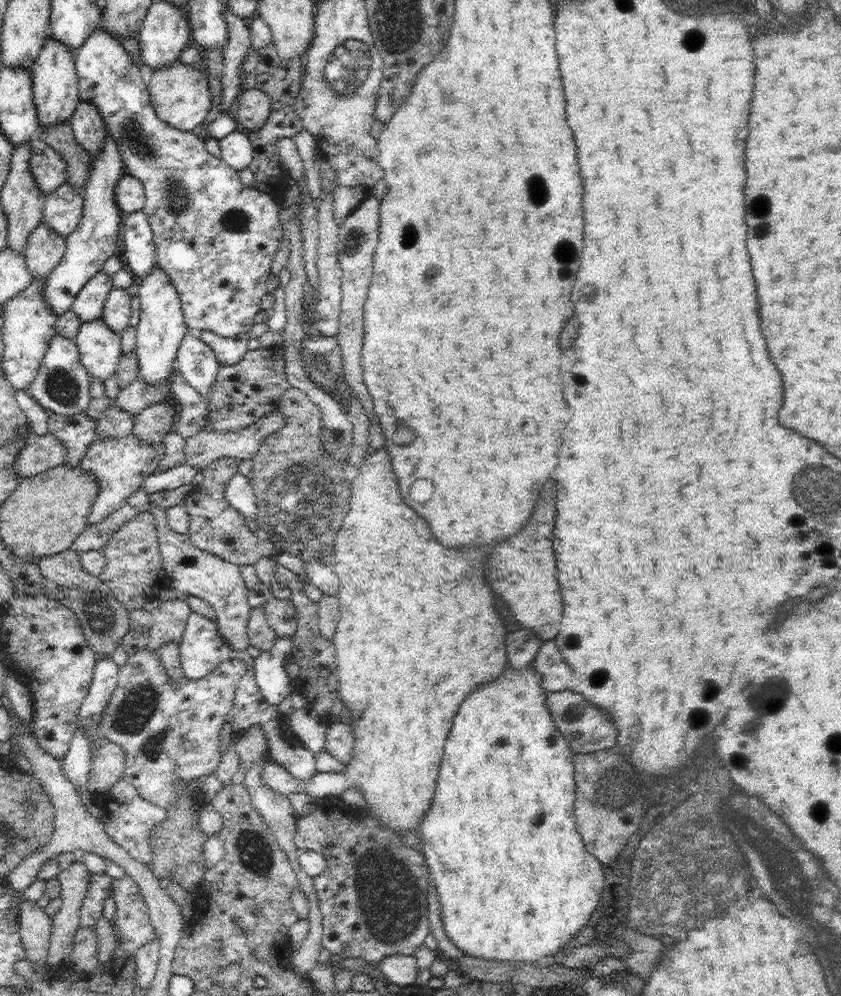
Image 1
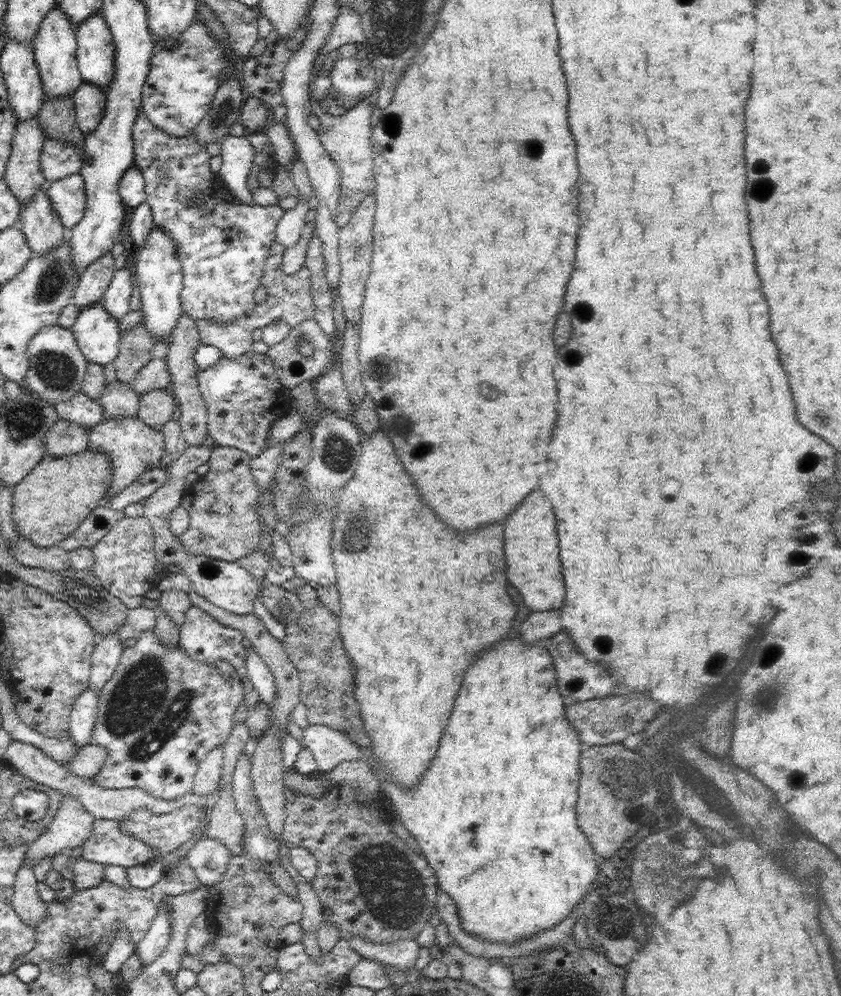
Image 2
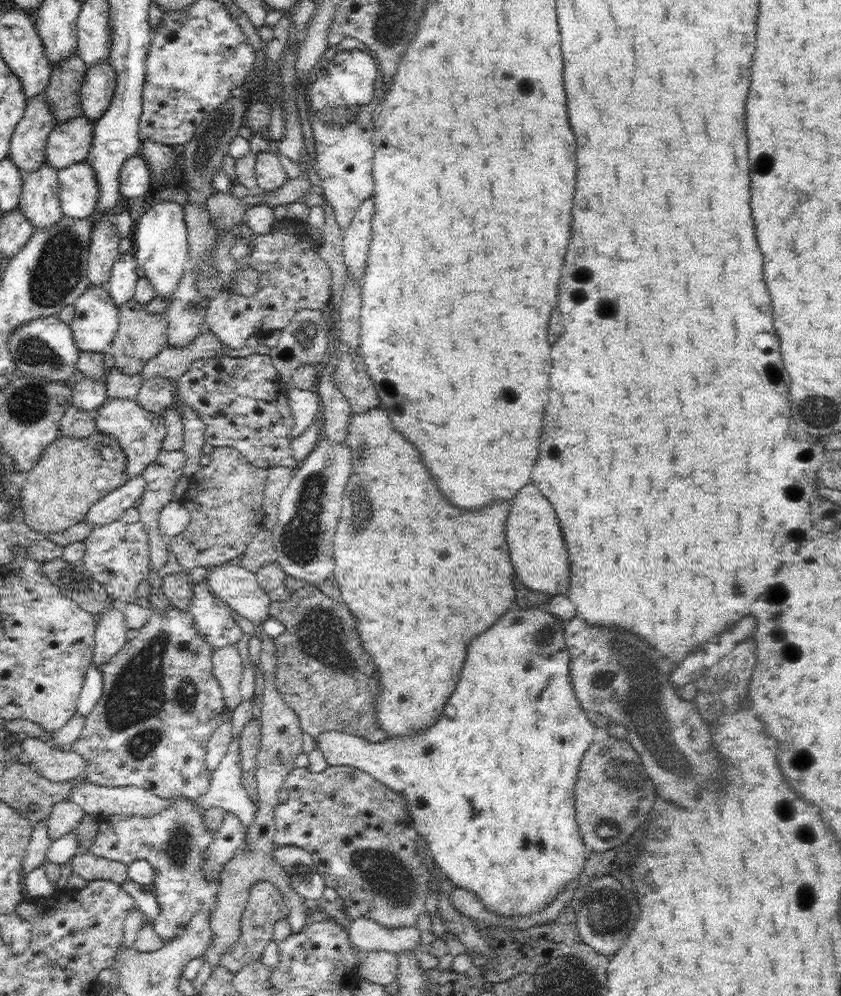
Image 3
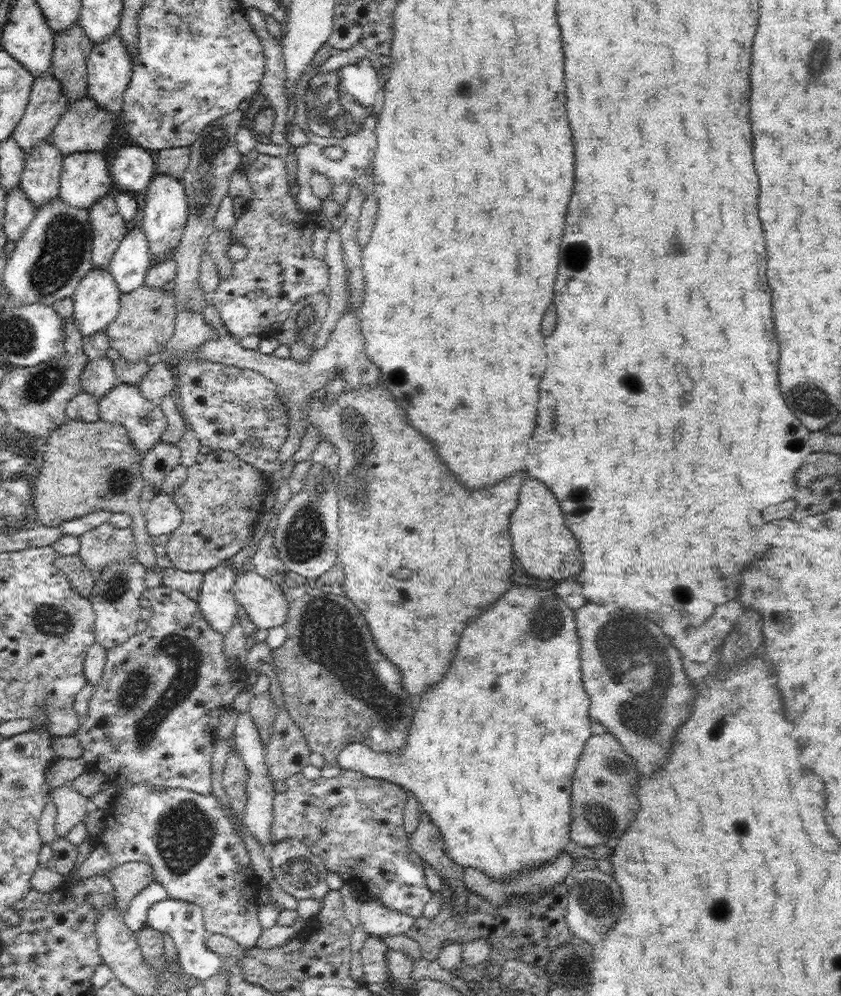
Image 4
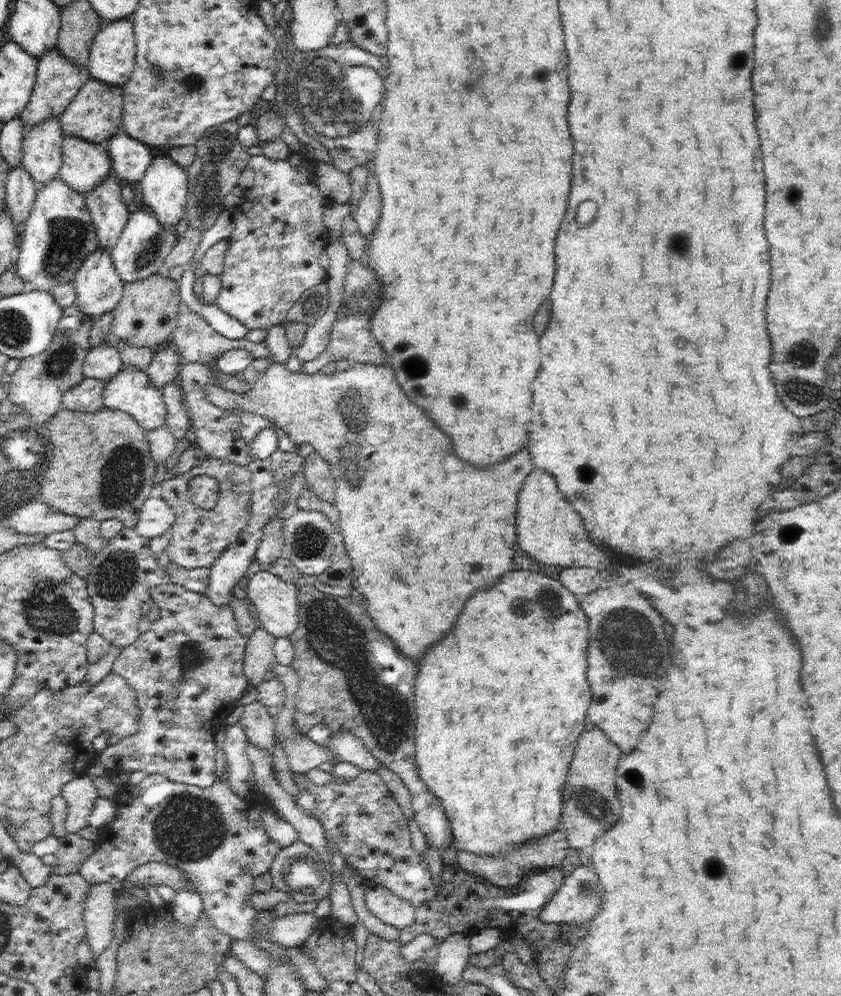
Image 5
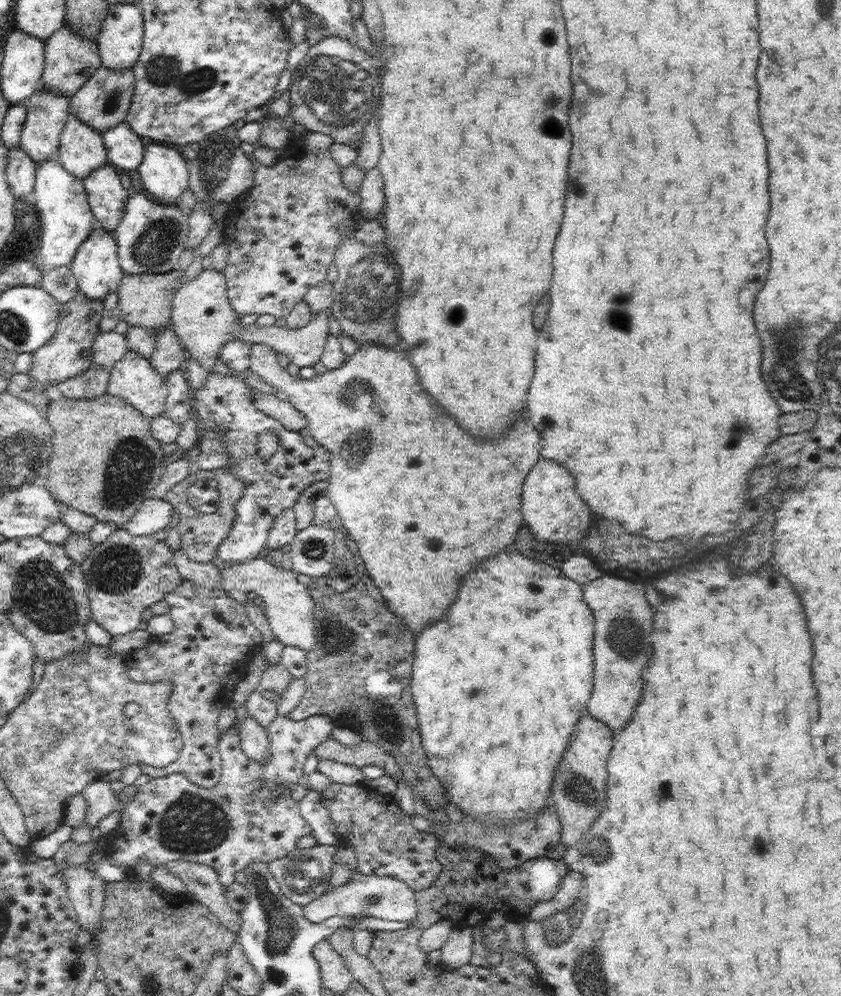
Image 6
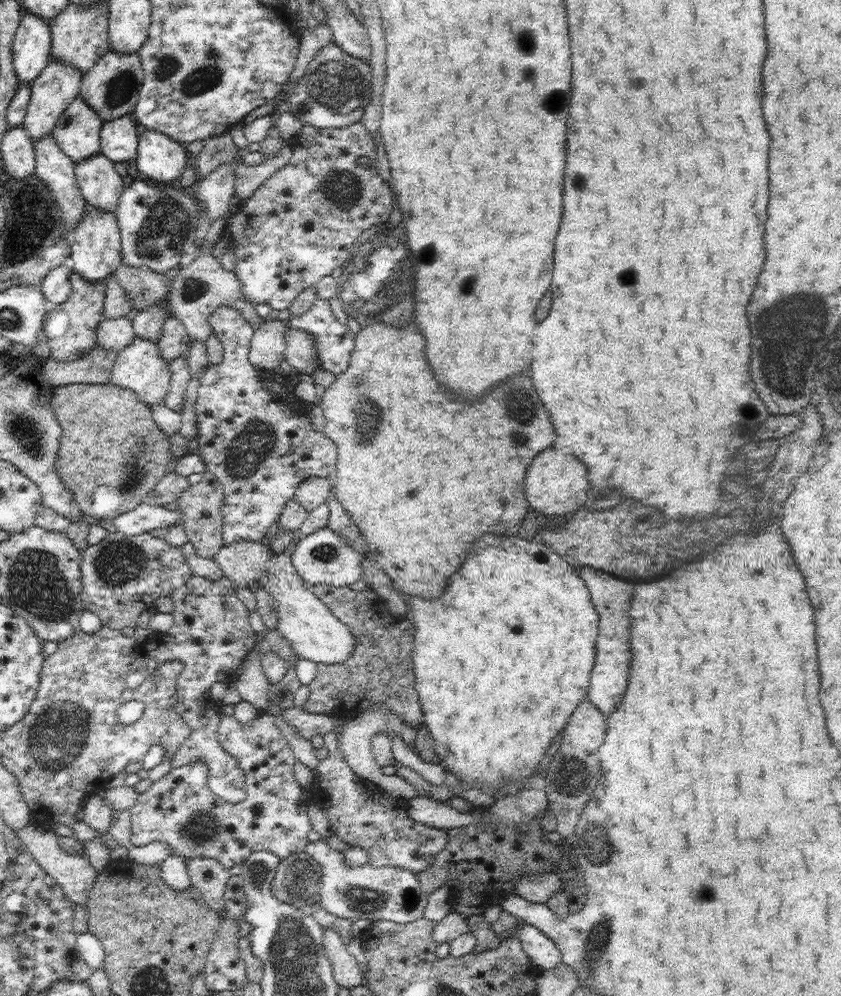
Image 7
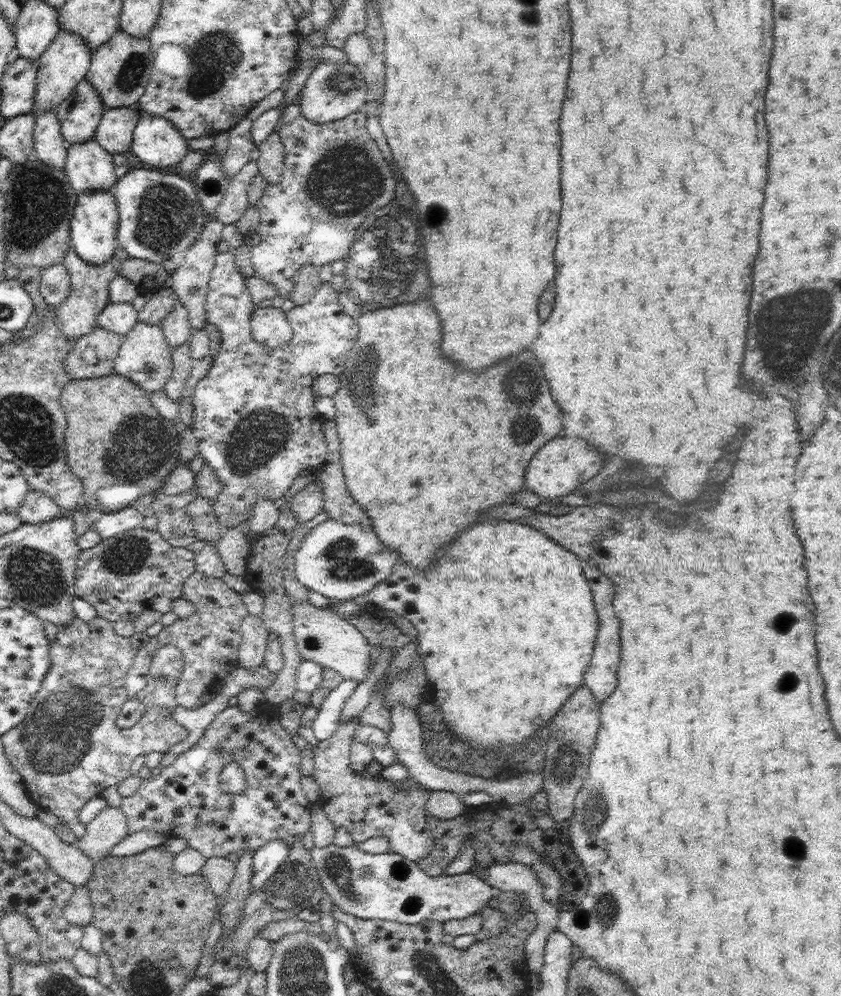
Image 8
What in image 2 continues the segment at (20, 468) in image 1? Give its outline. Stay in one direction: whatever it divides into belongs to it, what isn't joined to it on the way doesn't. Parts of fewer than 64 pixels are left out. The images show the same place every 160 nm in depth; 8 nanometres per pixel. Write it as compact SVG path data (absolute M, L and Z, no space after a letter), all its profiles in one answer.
M58 420L48 430L46 436L46 455L66 457L86 450L88 431L77 423Z

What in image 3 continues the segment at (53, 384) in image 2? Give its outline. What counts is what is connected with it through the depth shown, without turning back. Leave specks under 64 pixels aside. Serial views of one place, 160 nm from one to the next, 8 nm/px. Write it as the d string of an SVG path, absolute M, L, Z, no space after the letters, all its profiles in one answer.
M57 315L37 318L17 328L8 341L8 348L18 373L34 379L42 377L56 383L72 379L72 374L77 372L81 351L75 343L71 326L62 322Z

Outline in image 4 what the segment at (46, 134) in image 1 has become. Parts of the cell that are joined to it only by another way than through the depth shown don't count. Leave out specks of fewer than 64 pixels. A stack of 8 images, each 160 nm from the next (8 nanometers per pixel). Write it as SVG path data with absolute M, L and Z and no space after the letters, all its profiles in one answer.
M80 22L56 33L51 72L59 80L69 104L87 95L87 60L93 42L86 36Z

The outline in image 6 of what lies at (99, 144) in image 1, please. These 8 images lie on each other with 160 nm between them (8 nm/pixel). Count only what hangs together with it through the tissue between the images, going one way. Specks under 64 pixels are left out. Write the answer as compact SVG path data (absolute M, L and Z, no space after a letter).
M137 2L109 3L97 36L101 65L113 70L133 68L137 63L144 34L144 17Z

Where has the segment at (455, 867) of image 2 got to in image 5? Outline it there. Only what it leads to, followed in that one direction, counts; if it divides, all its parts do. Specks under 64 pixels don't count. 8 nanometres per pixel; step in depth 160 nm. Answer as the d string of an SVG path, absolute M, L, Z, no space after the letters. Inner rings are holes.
M513 567L508 574L486 592L476 592L464 606L458 622L444 642L430 648L420 657L415 678L415 763L420 778L428 790L436 796L448 817L453 844L458 851L472 854L506 854L518 849L521 844L541 838L561 827L563 790L574 751L588 722L587 712L592 702L592 691L587 679L588 661L588 617L582 610L575 594L572 594L559 580L552 579L538 571L522 571ZM349 730L332 734L329 746L339 756L340 761L355 764L362 771L371 770L376 772L377 768L382 765L371 755L363 740L360 740Z

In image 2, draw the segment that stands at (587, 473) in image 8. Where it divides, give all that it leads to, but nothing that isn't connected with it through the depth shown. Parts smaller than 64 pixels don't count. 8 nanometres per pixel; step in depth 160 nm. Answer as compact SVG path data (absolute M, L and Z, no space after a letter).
M538 490L526 496L526 500L508 516L504 526L504 554L507 582L518 589L526 607L534 612L559 610L563 607L566 592L561 560L558 558L556 518L552 504Z

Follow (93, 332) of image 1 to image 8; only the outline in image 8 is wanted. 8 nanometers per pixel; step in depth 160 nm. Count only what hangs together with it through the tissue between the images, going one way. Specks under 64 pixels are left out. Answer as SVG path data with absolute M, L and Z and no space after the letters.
M88 190L77 193L71 220L71 246L90 264L105 264L116 250L119 212L112 190Z

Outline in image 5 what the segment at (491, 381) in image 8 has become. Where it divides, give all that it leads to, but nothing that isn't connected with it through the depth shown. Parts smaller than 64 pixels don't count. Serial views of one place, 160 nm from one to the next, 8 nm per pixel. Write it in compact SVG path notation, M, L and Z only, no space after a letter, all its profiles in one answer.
M274 361L268 367L268 371L253 383L252 390L248 391L248 394L236 394L230 390L224 390L218 385L210 385L204 391L206 391L206 398L217 408L228 411L242 409L242 411L266 417L279 431L284 431L292 442L298 445L300 443L310 444L318 454L329 462L335 482L334 505L340 515L339 527L344 537L343 543L350 556L353 570L352 586L365 596L367 611L372 617L374 626L385 632L408 659L420 664L420 657L424 655L424 650L428 646L440 642L452 630L452 624L458 620L458 614L462 612L468 596L472 596L480 588L484 590L484 588L496 586L500 582L502 574L506 574L514 567L512 547L517 542L516 498L518 498L518 492L521 491L526 477L533 469L530 452L524 448L524 450L518 451L516 456L512 456L512 458L508 458L508 460L504 460L504 462L500 462L500 464L496 464L494 468L488 468L488 470L480 470L480 468L472 468L470 464L464 464L454 454L452 440L448 440L448 436L444 436L440 432L440 428L436 428L436 424L432 424L432 420L428 420L428 416L424 416L424 412L420 408L416 408L416 404L412 404L406 398L400 384L396 382L396 374L394 374L390 362L386 364L358 362L354 368L350 370L344 368L342 372L326 374L325 371L320 370L316 374L304 374L290 372L284 364Z

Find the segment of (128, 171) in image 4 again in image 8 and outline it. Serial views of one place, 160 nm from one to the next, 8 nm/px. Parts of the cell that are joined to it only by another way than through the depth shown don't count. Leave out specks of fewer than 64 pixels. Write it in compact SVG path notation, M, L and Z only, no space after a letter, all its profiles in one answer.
M130 107L106 108L94 138L111 155L130 152L139 115L140 112Z

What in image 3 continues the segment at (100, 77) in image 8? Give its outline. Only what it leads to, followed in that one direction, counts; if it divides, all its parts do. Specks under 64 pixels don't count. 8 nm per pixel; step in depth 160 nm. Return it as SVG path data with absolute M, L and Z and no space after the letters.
M83 114L56 123L47 138L45 162L60 171L85 160L92 146L94 125Z

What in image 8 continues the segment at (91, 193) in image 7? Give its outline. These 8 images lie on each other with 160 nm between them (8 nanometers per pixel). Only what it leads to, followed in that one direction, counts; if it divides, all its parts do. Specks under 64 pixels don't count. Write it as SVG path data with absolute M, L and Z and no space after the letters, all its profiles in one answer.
M93 137L67 147L66 176L74 190L112 190L117 183L112 155Z

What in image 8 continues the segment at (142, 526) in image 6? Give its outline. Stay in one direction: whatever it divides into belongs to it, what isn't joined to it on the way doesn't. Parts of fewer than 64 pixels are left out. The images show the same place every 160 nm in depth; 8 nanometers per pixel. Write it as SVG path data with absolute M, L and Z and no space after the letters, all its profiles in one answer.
M129 506L120 511L95 514L91 520L92 530L96 531L102 539L107 539L115 534L132 530L142 524L144 514Z

